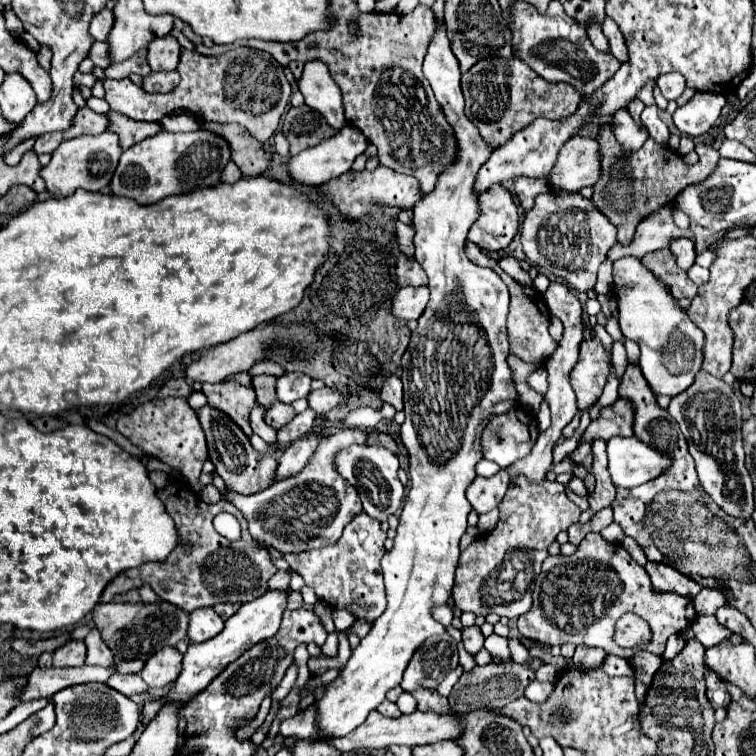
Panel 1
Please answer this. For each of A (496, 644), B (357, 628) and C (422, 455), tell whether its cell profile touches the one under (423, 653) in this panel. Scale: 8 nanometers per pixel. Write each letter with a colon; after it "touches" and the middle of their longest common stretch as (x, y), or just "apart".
A: apart
B: apart
C: touches (413, 653)

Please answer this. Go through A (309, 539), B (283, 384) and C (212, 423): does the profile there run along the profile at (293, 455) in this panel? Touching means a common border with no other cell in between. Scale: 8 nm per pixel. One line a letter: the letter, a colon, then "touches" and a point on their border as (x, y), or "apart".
A: touches (305, 463)
B: apart
C: touches (276, 469)

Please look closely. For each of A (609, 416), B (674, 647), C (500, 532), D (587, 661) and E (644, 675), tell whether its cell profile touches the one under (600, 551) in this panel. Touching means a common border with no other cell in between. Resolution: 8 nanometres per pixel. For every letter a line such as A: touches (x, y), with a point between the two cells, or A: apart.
A: apart
B: touches (666, 642)
C: touches (531, 600)
D: touches (594, 647)
E: touches (648, 652)

